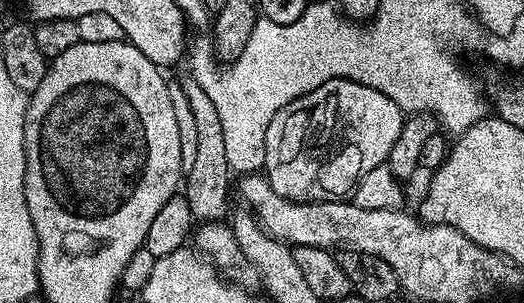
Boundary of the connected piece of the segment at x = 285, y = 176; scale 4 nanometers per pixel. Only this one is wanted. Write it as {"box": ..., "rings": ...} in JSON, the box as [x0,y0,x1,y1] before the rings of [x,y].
{"box":[263,79,404,203],"rings":[[[334,79],[317,89],[304,91],[302,97],[282,107],[273,117],[273,121],[269,121],[269,129],[265,133],[265,161],[263,162],[265,178],[277,194],[286,199],[291,199],[295,203],[329,203],[342,200],[354,192],[355,186],[366,171],[374,167],[382,167],[390,160],[393,143],[397,141],[397,137],[401,134],[404,120],[404,111],[392,99],[385,97],[385,93],[377,93],[377,89],[369,89],[365,85],[354,83],[351,79]]]}

